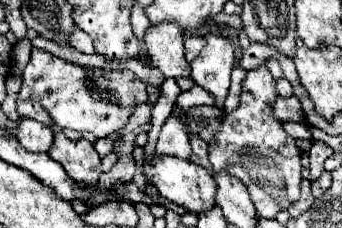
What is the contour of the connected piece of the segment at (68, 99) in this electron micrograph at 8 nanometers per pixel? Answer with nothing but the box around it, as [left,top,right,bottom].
[18,49,134,137]

